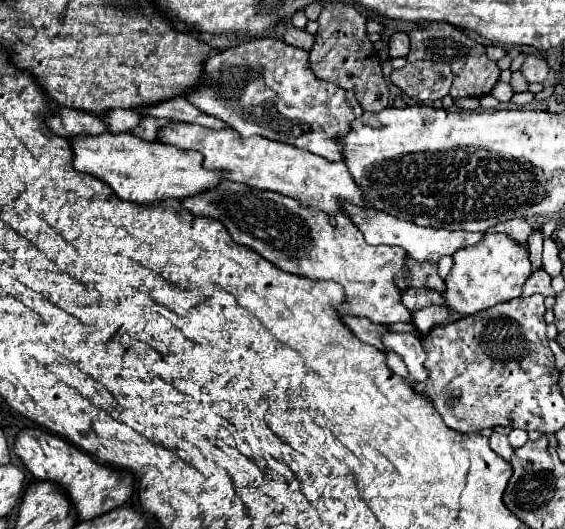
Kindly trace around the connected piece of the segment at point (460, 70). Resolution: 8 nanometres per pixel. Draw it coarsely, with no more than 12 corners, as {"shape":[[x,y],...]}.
{"shape":[[429,22],[409,32],[409,62],[453,70],[451,96],[481,98],[497,62],[463,30]]}

